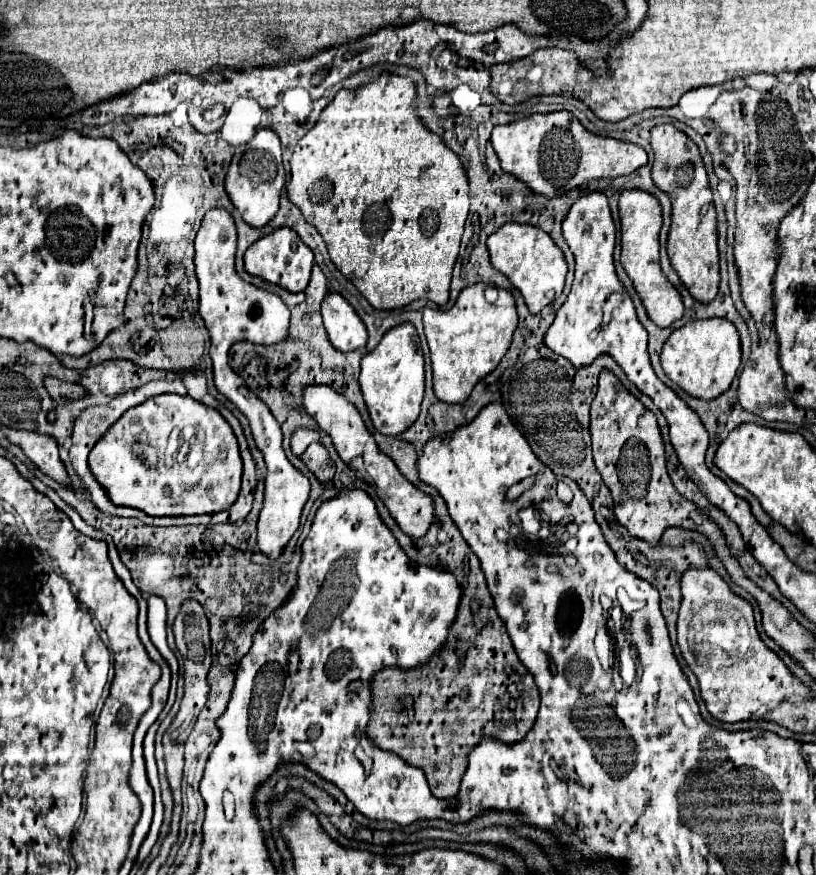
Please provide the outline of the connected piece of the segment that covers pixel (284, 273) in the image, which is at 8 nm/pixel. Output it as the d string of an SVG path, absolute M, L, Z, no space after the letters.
M287 227L271 231L245 251L245 271L273 285L279 285L291 293L303 291L303 287L309 283L311 267L313 267L313 251L309 251L309 247L305 247L301 239L297 239L297 233Z

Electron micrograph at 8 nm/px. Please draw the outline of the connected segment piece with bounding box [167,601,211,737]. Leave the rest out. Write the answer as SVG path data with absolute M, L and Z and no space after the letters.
M185 601L175 623L173 623L173 633L175 633L175 643L179 653L183 655L183 665L185 665L185 695L181 701L181 709L177 717L173 719L171 727L167 729L167 737L171 731L179 729L187 717L197 717L199 711L203 709L207 695L209 695L209 683L207 683L207 673L211 669L211 639L209 639L209 627L207 627L207 615L203 607L197 601Z

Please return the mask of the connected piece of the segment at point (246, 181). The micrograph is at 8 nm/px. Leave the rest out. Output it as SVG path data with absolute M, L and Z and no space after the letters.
M259 129L247 143L243 155L235 155L225 177L225 191L243 221L255 229L265 227L279 211L279 195L285 185L285 169L281 163L281 143L275 131Z

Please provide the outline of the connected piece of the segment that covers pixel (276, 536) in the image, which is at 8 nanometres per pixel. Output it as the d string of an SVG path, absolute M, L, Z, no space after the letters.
M235 375L235 389L239 389L239 405L243 405L241 413L245 413L245 417L249 419L255 443L261 449L261 453L265 457L265 463L267 463L265 505L263 505L261 515L259 515L257 543L259 543L261 553L265 553L269 559L277 559L283 553L283 549L287 547L287 543L293 537L293 533L297 531L297 527L299 527L301 511L303 511L303 507L309 499L311 485L309 485L309 479L301 471L297 471L289 463L289 459L285 457L285 451L283 451L283 445L281 445L281 441L283 441L281 427L277 425L277 421L271 415L271 411L267 409L267 405L255 393L251 393L251 389L245 385L245 381L237 375Z

